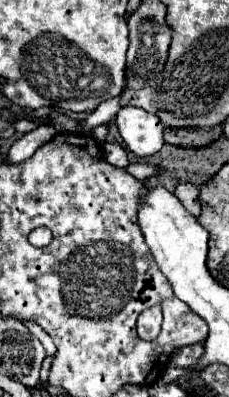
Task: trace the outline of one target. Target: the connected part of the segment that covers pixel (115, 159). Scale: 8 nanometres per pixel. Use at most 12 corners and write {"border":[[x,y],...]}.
{"border":[[102,144],[102,152],[112,166],[128,166],[126,150],[120,144]]}

